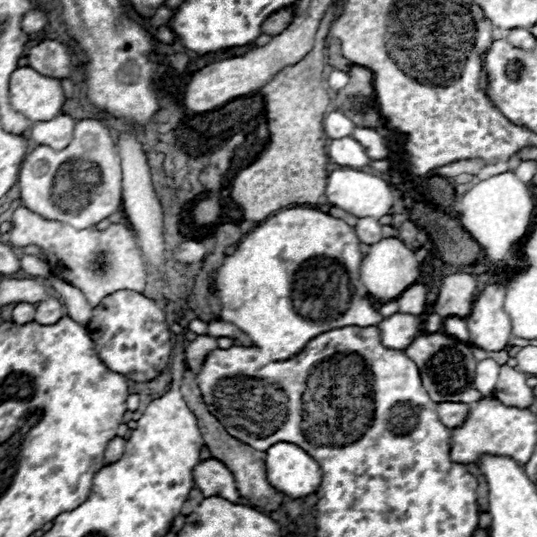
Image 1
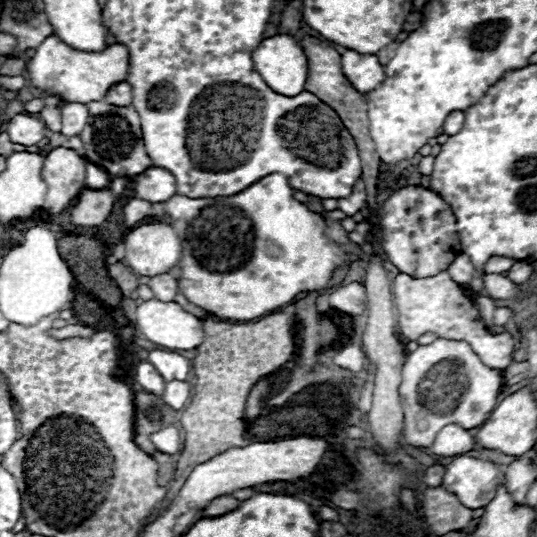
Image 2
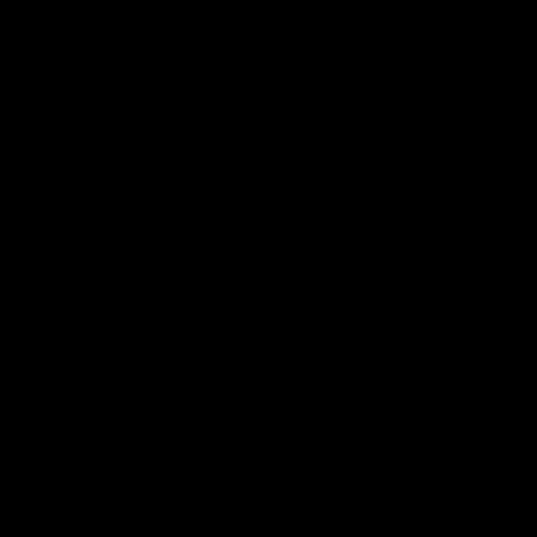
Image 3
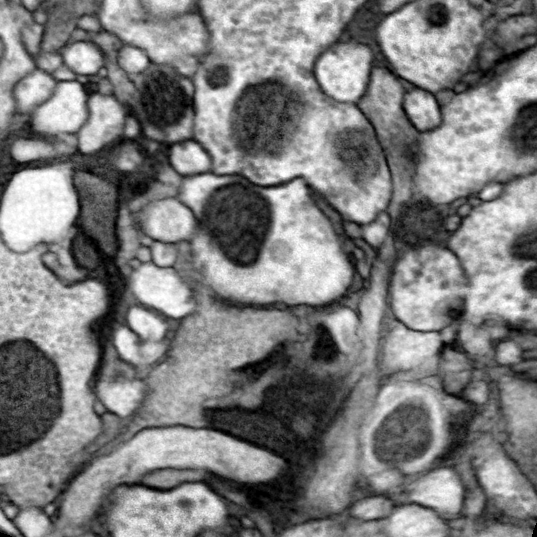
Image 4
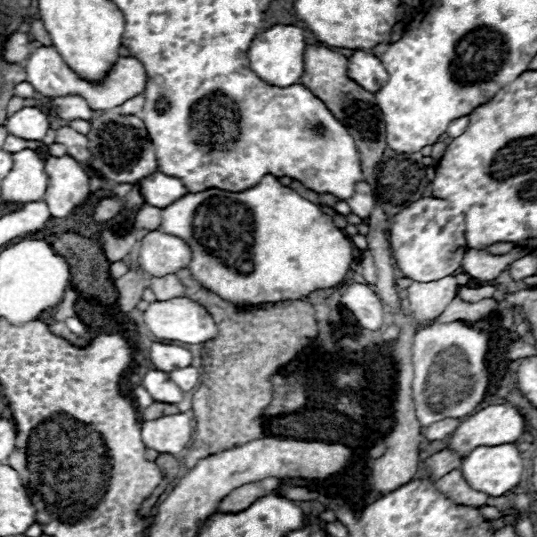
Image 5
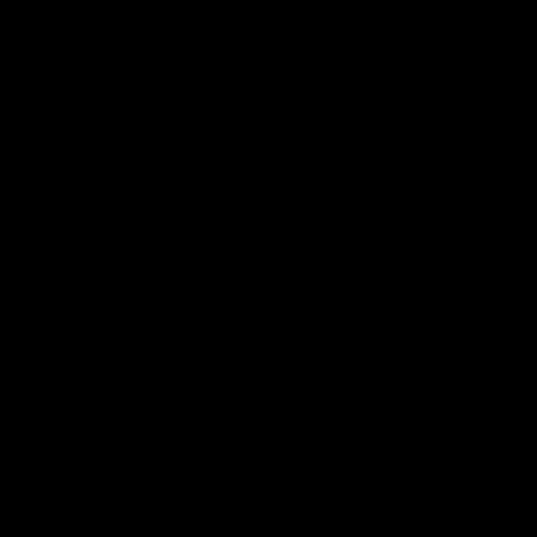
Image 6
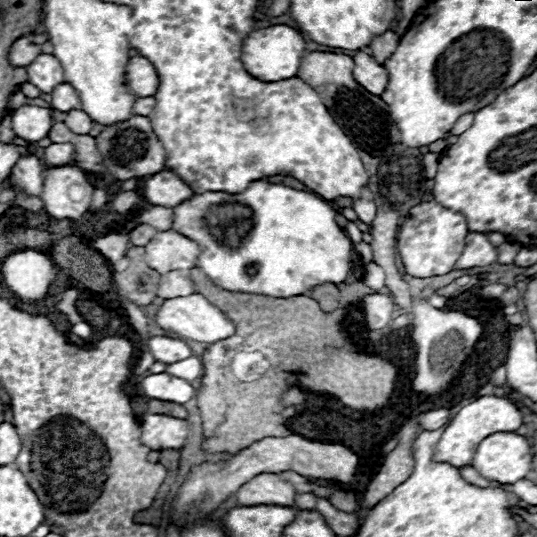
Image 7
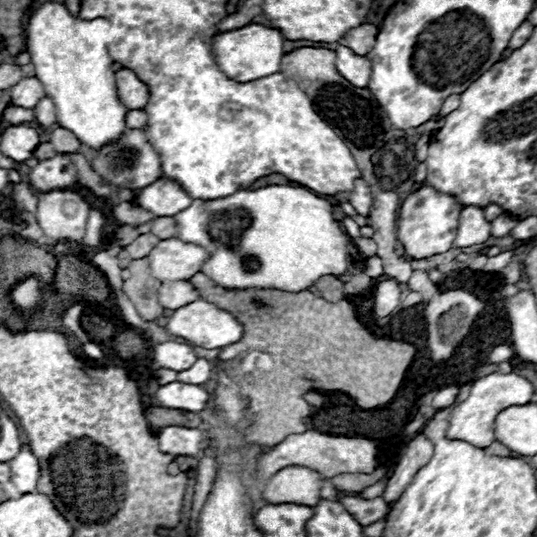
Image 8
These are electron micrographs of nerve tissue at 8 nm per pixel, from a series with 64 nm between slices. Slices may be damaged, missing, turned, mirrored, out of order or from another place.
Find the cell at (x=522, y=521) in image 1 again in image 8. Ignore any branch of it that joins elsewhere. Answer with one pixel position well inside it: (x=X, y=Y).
(x=70, y=59)

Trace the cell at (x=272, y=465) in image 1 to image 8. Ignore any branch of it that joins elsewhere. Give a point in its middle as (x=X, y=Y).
(x=252, y=53)

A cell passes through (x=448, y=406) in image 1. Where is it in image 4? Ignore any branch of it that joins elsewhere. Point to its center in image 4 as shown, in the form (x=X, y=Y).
(x=188, y=68)

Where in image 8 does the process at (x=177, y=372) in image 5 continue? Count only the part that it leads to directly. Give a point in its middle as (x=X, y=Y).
(x=201, y=371)

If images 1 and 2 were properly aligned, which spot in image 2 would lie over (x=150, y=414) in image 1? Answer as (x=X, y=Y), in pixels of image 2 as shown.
(x=412, y=147)

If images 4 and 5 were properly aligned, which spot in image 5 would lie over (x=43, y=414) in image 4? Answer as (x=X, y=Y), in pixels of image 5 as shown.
(x=99, y=476)

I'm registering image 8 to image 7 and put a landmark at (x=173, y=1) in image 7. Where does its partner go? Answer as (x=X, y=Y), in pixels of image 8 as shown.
(x=148, y=11)

